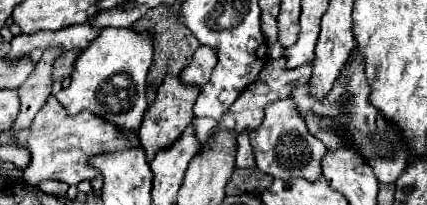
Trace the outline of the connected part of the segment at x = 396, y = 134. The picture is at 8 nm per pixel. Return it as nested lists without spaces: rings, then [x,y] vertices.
[[[357,47],[351,53],[349,61],[343,65],[339,77],[333,83],[333,89],[323,99],[315,99],[311,95],[309,83],[297,85],[289,97],[295,101],[299,115],[305,119],[309,133],[319,141],[323,141],[329,151],[337,151],[341,147],[355,149],[373,169],[377,181],[381,185],[391,185],[405,171],[411,159],[411,149],[405,143],[401,129],[369,103],[369,95],[371,95],[371,85],[365,75],[365,59]]]

